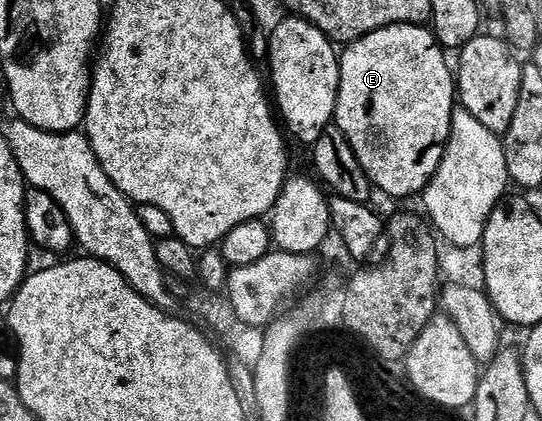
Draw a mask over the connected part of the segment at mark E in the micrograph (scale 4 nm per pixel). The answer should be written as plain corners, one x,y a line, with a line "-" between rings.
397,23
373,31
341,52
334,123
350,142
363,173
394,199
421,196
433,181
446,151
456,110
456,75
451,64
446,64
446,56
433,30
417,23

